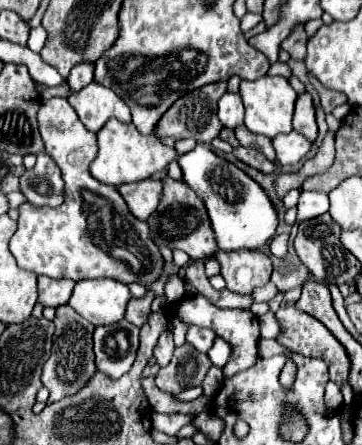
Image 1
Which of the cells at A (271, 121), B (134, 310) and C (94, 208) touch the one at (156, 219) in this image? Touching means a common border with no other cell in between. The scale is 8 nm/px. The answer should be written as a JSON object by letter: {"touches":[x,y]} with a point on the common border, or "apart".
{"A":"apart","B":"apart","C":{"touches":[151,236]}}

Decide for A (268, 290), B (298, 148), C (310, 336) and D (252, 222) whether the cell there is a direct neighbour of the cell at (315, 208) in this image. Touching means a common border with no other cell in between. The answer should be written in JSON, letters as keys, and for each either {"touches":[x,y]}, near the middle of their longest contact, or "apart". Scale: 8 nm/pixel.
{"A":"apart","B":"apart","C":"apart","D":"apart"}

